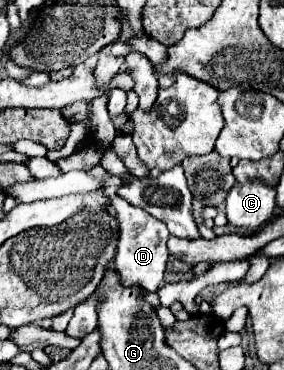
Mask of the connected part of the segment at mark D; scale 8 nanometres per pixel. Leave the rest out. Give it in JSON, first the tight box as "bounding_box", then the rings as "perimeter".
{"bounding_box":[87,165,169,293],"perimeter":[[[97,165],[87,170],[92,177],[103,178],[105,181],[104,193],[111,200],[111,207],[115,209],[115,215],[119,219],[119,247],[117,247],[117,257],[115,257],[115,269],[121,277],[121,285],[137,285],[147,289],[149,293],[157,291],[163,285],[163,273],[165,273],[165,263],[167,263],[167,237],[169,231],[165,223],[153,219],[145,209],[133,207],[123,198],[116,195],[116,190],[121,186],[121,180],[109,174],[101,165]]]}

